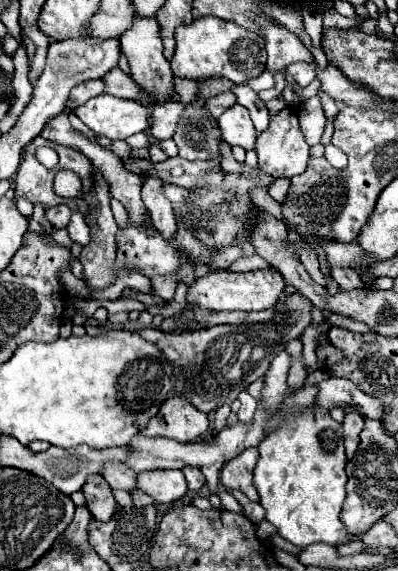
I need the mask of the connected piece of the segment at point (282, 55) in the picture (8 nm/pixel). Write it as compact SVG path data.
M253 16L259 22L265 34L265 50L267 50L267 70L281 72L285 66L293 62L305 62L311 58L311 52L303 46L303 42L289 32L287 28L279 28L267 22L263 16Z

